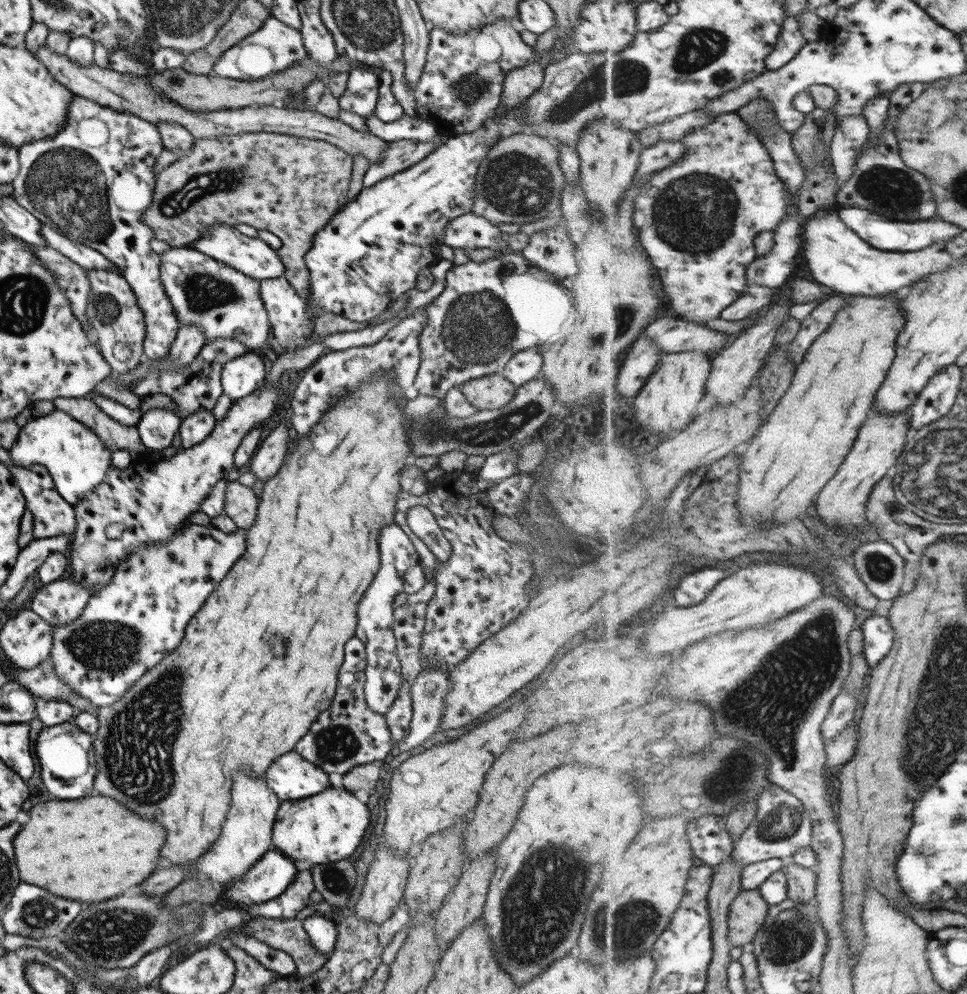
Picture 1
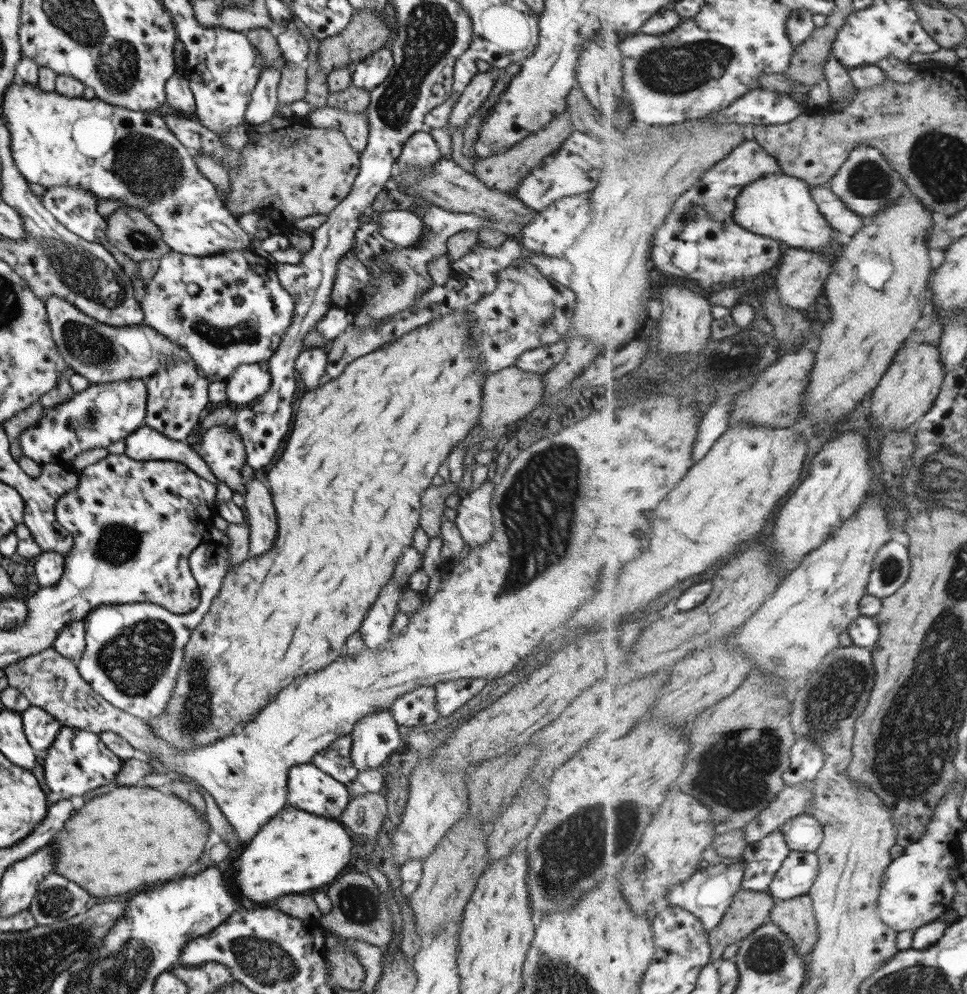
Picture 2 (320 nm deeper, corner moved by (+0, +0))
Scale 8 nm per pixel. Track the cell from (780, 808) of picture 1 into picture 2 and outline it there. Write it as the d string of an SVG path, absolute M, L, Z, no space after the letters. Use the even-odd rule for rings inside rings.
M737 858L731 866L721 863L716 866L709 866L705 870L699 870L692 878L677 884L671 889L664 905L689 910L701 918L705 930L711 932L720 925L721 921L724 921L724 916L730 910L736 894L742 889L745 866L747 866L745 865L745 859Z

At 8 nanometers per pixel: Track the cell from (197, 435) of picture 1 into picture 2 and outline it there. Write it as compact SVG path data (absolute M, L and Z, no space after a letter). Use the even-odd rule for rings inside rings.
M218 425L205 430L195 452L216 480L224 482L232 493L244 494L240 468L246 462L246 456L241 437L235 428Z

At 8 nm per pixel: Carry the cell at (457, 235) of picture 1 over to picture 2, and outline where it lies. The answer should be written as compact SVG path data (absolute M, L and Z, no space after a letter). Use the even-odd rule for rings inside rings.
M382 211L376 220L378 233L397 247L412 247L424 233L422 220L412 211Z

